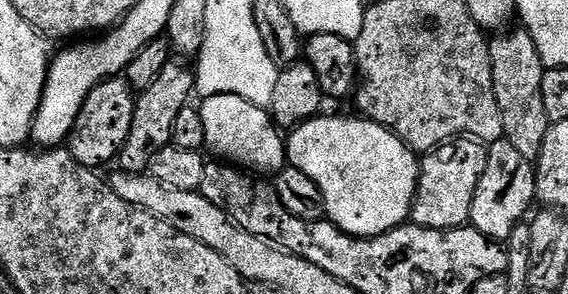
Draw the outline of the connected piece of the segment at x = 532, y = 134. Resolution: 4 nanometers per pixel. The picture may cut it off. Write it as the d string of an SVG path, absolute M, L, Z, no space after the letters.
M517 26L514 32L509 31L502 31L500 34L494 35L497 37L492 37L489 40L489 53L493 63L493 81L495 82L495 98L499 102L499 110L503 118L504 139L509 140L511 146L515 146L515 150L519 150L519 154L523 154L523 158L536 161L537 155L541 153L543 138L547 138L547 130L551 123L547 118L547 110L543 110L543 94L541 93L546 67L535 50L535 42L531 38L531 34L526 32L524 27Z

